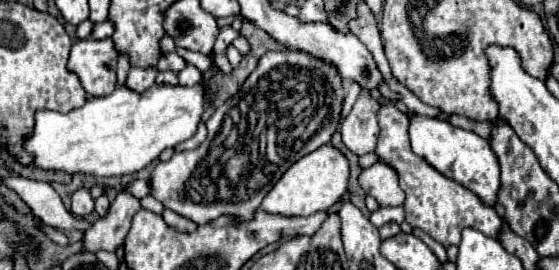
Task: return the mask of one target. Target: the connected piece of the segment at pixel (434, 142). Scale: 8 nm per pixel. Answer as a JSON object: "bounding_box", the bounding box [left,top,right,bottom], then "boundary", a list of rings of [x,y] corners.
{"bounding_box":[410,115,500,207],"boundary":[[[412,115],[410,117],[410,141],[412,141],[414,153],[430,161],[430,165],[434,165],[434,169],[438,169],[444,177],[450,177],[452,181],[470,189],[488,207],[494,207],[498,203],[500,165],[498,165],[496,153],[492,151],[486,139],[478,137],[472,131],[452,127],[450,123],[438,121],[434,117]]]}

